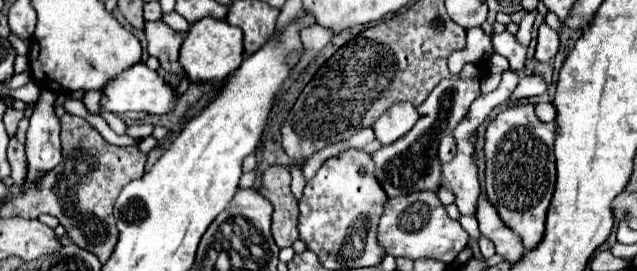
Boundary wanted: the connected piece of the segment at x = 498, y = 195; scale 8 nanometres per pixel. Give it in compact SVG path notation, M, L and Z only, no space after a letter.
M533 104L503 110L485 132L487 198L505 226L521 236L527 250L537 248L545 236L545 216L555 186L553 138L553 124L539 122Z

